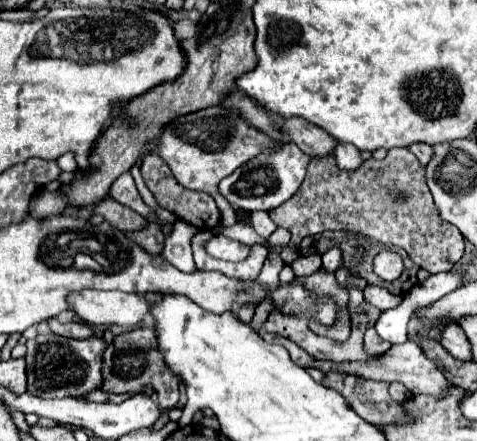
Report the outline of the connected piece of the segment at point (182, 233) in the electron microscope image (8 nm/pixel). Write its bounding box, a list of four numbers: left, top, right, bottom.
[163,220,197,272]

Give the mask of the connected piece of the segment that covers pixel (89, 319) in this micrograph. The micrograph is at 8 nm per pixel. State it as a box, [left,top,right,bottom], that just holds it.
[69,290,153,326]

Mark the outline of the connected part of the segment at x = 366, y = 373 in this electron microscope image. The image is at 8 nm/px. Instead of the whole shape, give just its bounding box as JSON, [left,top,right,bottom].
[299,340,451,398]

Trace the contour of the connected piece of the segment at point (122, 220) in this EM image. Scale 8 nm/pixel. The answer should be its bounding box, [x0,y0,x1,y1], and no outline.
[95,198,147,232]

